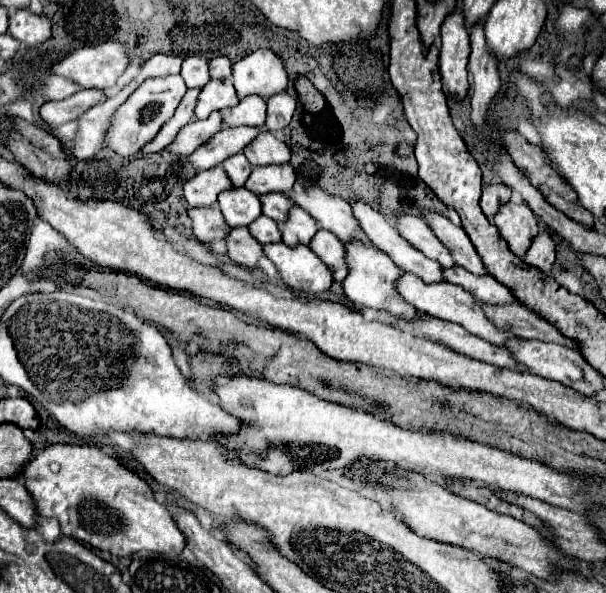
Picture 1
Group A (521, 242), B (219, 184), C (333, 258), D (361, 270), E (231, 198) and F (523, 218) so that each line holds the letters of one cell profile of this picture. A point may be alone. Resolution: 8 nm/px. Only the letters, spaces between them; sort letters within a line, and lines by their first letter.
A F
B
C
D
E

